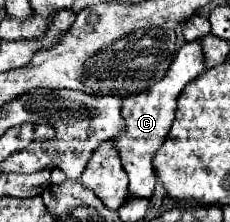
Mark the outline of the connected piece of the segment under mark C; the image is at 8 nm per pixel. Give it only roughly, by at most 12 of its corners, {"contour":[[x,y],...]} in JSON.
{"contour":[[199,40],[167,76],[125,96],[113,138],[129,176],[127,198],[153,198],[153,156],[175,118],[177,96],[203,74]]}

